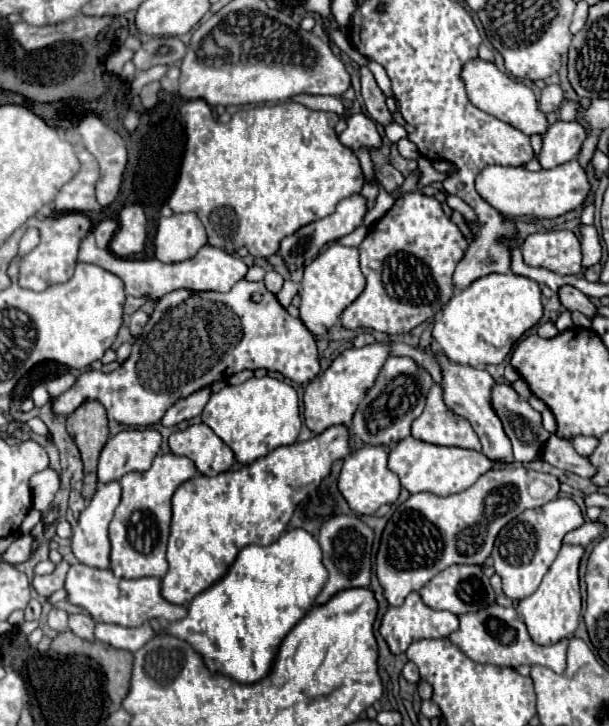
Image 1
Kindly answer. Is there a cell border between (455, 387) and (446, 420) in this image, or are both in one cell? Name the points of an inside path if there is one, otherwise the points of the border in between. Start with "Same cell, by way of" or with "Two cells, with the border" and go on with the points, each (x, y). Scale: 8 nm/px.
Two cells, with the border (440, 384), (443, 402), (447, 405), (447, 408), (450, 408), (455, 414), (463, 416), (463, 418), (466, 418), (471, 423), (480, 442)

